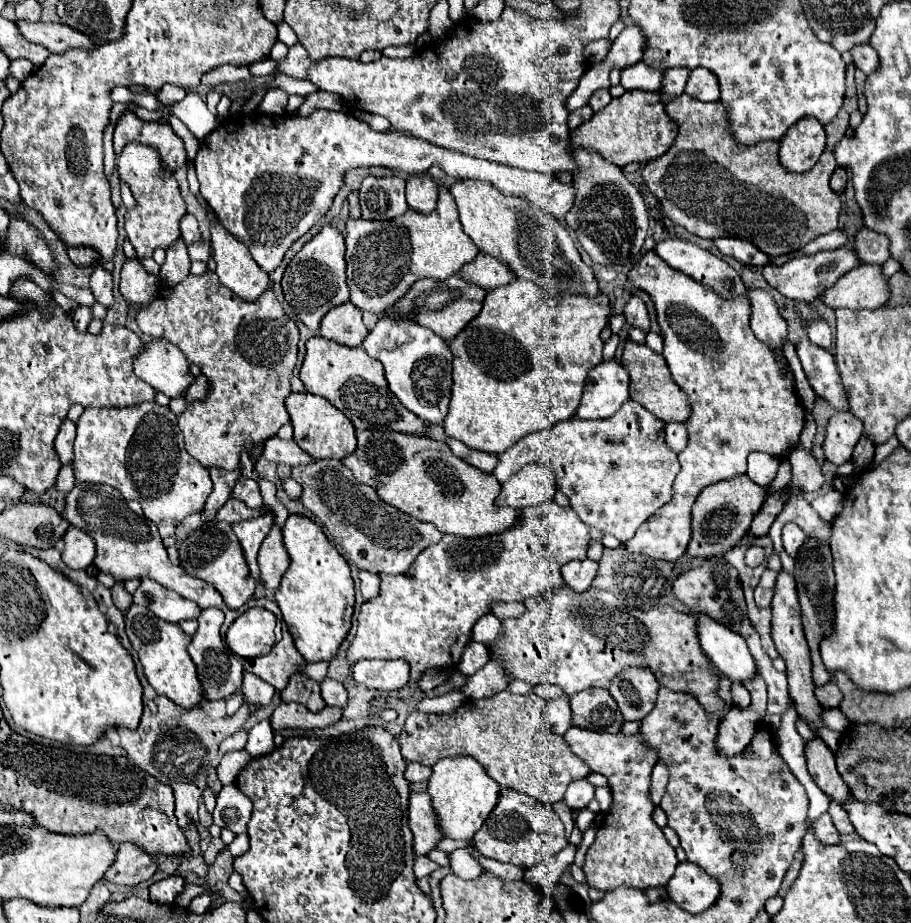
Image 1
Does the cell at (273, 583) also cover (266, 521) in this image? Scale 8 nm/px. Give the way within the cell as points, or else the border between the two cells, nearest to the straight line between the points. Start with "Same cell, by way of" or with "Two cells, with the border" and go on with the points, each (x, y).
Two cells, with the border (263, 584), (259, 575), (257, 555), (264, 538), (268, 535), (273, 525)

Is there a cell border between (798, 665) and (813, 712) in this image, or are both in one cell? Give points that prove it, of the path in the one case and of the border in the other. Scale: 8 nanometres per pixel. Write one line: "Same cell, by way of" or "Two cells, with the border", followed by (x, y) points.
Same cell, by way of (802, 698)

